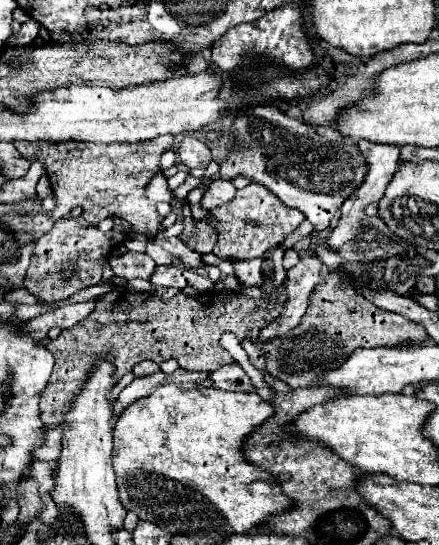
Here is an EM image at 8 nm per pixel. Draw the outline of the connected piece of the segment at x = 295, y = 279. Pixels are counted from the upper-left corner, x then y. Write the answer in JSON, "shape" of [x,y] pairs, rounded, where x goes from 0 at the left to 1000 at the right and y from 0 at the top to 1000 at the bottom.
{"shape":[[[686,475],[667,494],[654,497],[654,556],[645,560],[645,578],[636,578],[626,593],[608,593],[608,600],[599,600],[599,622],[626,622],[626,615],[649,615],[654,607],[663,607],[663,600],[681,596],[686,582],[699,571],[704,541],[713,527],[731,516],[731,494],[731,479]]]}

